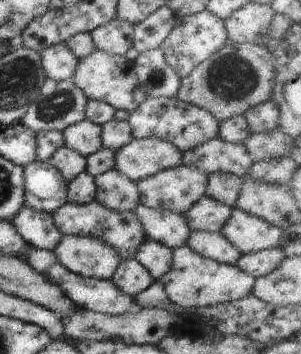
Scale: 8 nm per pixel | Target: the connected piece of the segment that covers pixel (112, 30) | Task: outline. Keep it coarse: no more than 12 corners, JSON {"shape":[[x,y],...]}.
{"shape":[[114,18],[93,29],[97,50],[125,56],[134,26]]}

